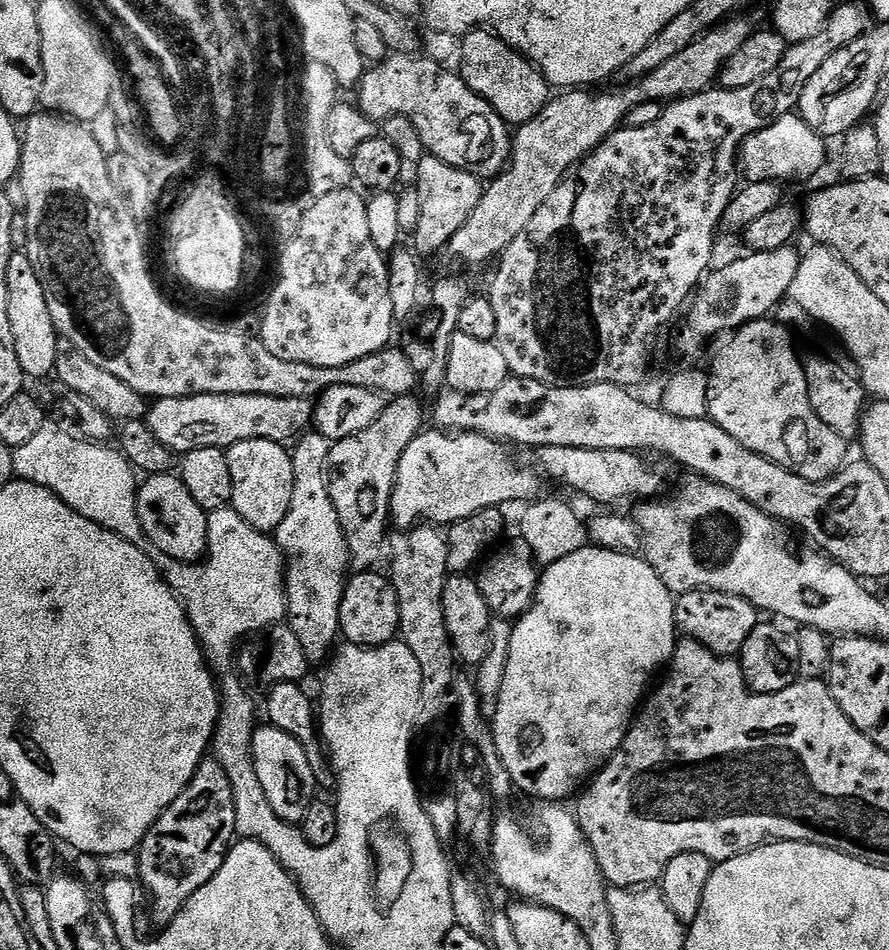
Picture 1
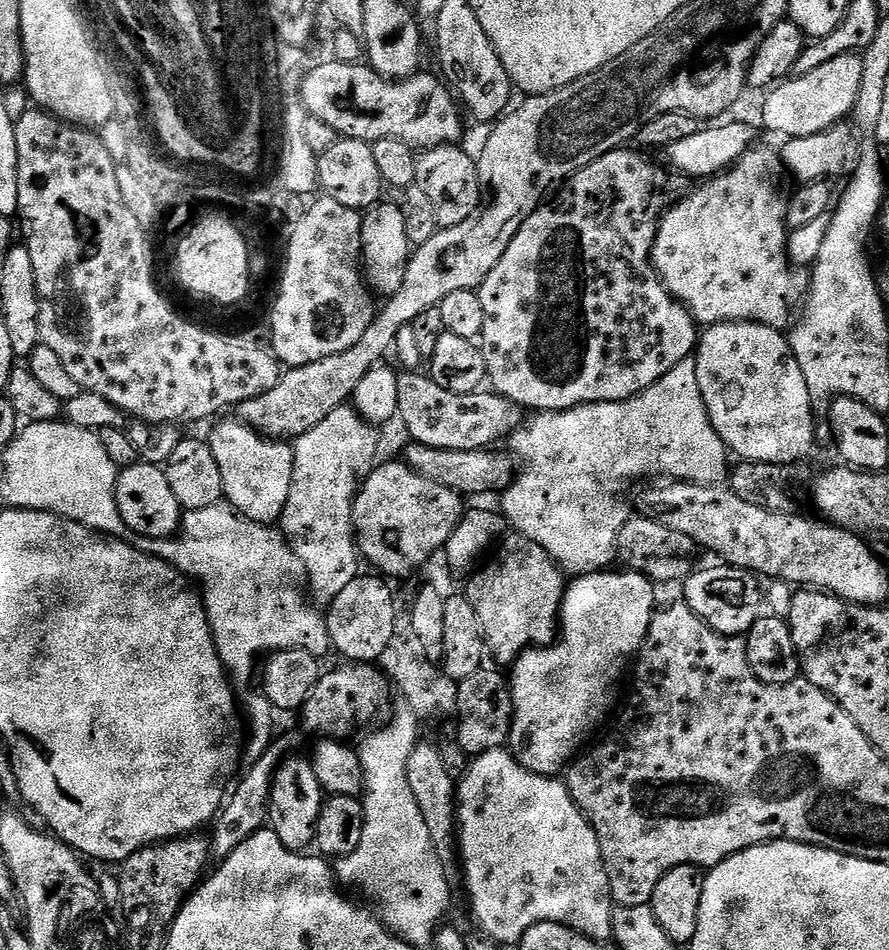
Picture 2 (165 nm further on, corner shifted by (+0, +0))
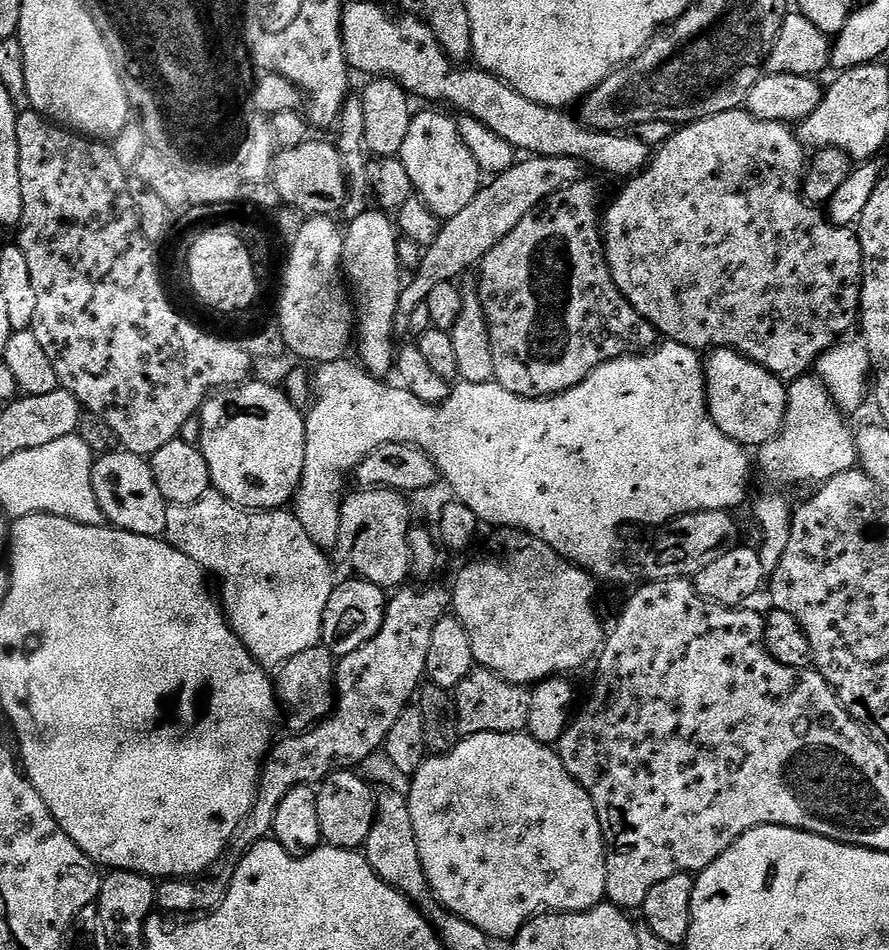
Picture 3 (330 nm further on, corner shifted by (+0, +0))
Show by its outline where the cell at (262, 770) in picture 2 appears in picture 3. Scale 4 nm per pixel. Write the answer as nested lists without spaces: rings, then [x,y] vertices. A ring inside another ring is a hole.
[[[431,586],[401,587],[391,593],[390,599],[384,606],[384,625],[354,654],[339,657],[334,668],[334,711],[332,715],[320,721],[315,728],[307,732],[288,734],[285,740],[277,739],[268,749],[264,757],[264,765],[260,768],[260,781],[256,787],[256,797],[252,809],[234,834],[227,852],[221,856],[219,862],[202,876],[195,878],[164,878],[155,885],[154,904],[161,913],[172,918],[199,918],[207,913],[215,912],[226,898],[230,890],[230,882],[236,873],[241,858],[258,843],[272,836],[274,814],[278,814],[278,806],[282,806],[282,798],[290,794],[303,784],[318,786],[330,774],[345,770],[356,770],[371,758],[375,752],[379,753],[386,742],[386,734],[390,734],[394,722],[398,722],[398,714],[402,714],[413,703],[418,689],[426,676],[426,654],[430,654],[430,634],[434,634],[434,626],[446,615],[446,596],[435,592]]]

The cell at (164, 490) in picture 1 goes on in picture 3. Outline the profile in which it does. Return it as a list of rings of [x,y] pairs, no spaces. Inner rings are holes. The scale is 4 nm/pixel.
[[[123,450],[103,453],[92,465],[92,486],[98,506],[111,527],[139,536],[160,538],[165,535],[169,505],[164,503],[158,482],[154,482],[152,465],[145,457]]]

